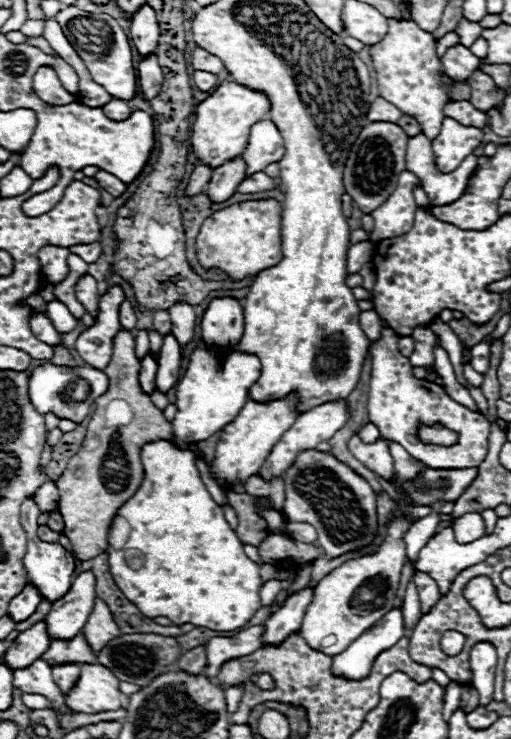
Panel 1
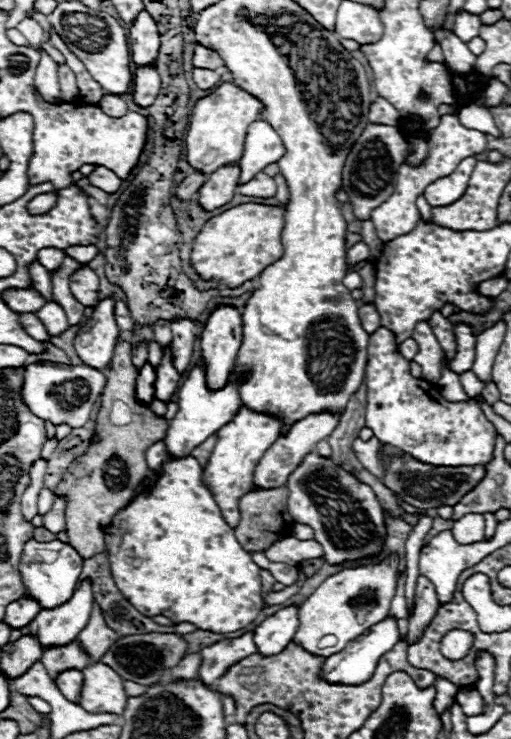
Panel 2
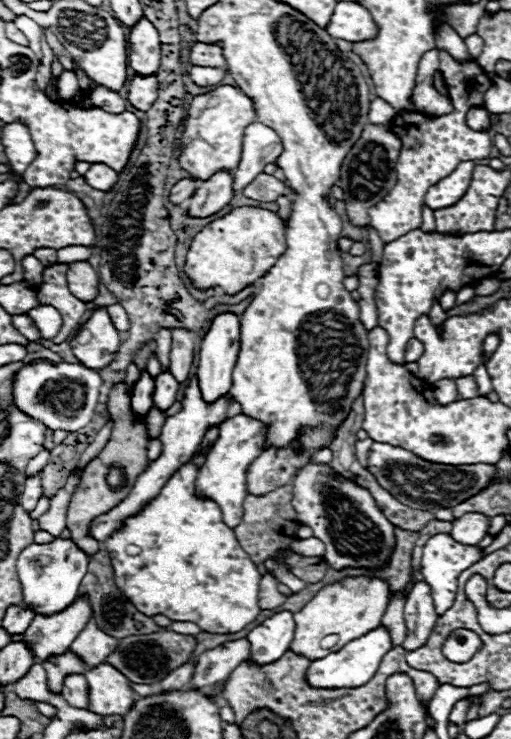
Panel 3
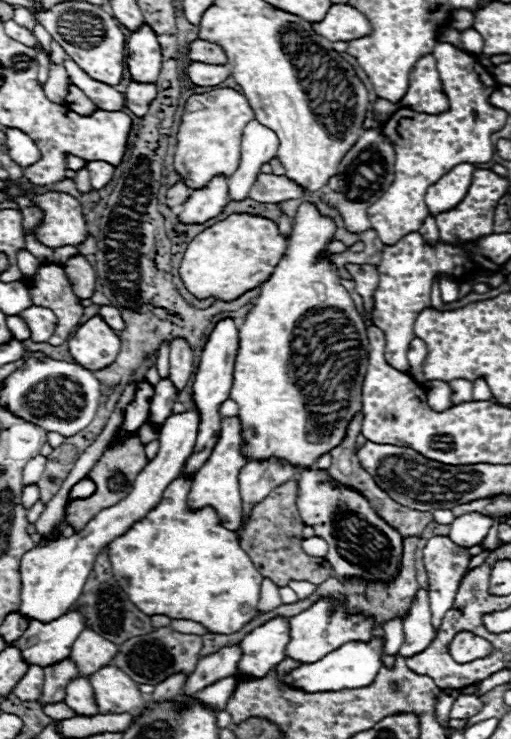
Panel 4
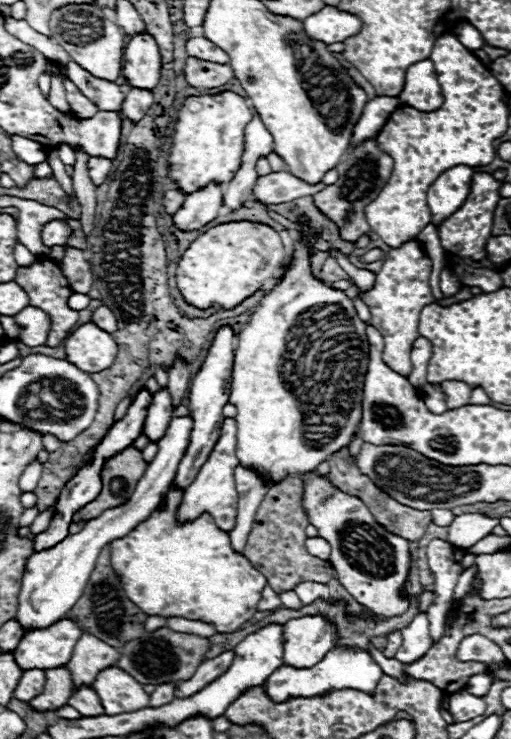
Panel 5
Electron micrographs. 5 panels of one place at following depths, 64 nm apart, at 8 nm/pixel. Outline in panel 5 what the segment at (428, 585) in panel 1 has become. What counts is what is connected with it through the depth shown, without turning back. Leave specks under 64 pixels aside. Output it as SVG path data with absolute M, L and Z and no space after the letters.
M418 612L414 620L402 628L402 646L396 652L396 660L410 664L424 656L428 652L428 646L432 646L430 628L428 628L428 614Z

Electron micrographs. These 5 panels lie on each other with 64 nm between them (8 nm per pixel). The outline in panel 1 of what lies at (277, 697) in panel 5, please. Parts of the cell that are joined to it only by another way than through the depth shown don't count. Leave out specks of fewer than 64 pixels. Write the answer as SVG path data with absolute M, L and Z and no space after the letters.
M392 608L380 622L368 628L358 640L354 640L344 652L334 656L334 674L346 678L364 678L372 668L372 660L386 648L394 646L402 636L404 616L402 608Z

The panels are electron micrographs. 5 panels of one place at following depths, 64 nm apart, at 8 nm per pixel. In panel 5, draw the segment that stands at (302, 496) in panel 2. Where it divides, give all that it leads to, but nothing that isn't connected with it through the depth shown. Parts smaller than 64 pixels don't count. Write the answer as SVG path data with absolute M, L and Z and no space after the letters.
M308 472L304 478L304 510L308 510L308 522L316 526L318 536L328 540L332 546L328 562L336 570L342 586L364 606L372 608L384 616L402 614L408 608L408 602L398 596L400 586L406 580L410 568L410 550L408 540L384 530L374 518L368 506L342 490L336 490L326 476Z

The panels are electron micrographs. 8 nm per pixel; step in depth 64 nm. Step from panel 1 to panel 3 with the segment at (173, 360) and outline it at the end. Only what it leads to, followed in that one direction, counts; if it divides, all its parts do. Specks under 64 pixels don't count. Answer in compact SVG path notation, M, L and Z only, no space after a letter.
M164 370L156 376L156 388L154 388L154 406L166 410L176 402L176 392L180 384L176 378L170 374L170 370Z

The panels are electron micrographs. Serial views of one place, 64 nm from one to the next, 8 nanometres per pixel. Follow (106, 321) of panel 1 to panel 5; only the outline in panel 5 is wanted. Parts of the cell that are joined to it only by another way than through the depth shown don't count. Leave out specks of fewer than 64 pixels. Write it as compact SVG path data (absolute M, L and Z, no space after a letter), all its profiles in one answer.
M94 322L82 324L76 332L72 332L64 340L64 346L68 354L66 360L88 374L94 374L112 366L118 352L118 344L114 336L98 328Z

